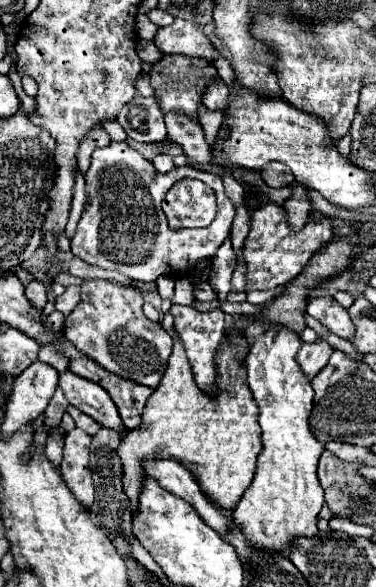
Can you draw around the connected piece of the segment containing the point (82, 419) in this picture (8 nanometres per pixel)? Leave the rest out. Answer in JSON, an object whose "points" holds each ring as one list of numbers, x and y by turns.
{"points":[[68,406,68,408,66,408,66,412,72,416,72,420,76,422,76,426,78,426,78,428,82,428,84,432,88,432,90,436,94,436,94,434,100,430,100,424,98,424,96,420,92,420,90,416,86,416,84,412,78,412,78,408]]}

